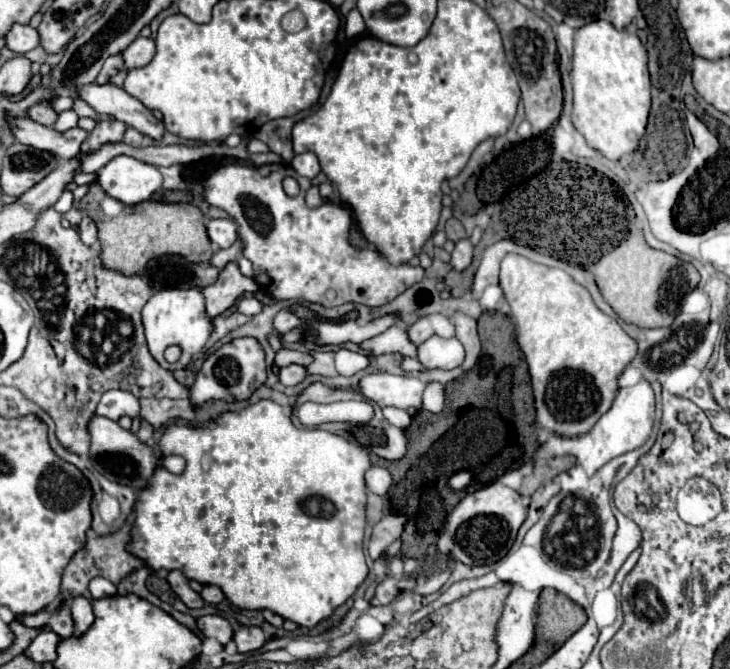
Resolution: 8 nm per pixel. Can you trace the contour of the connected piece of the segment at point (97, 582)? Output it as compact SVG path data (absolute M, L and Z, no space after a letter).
M93 578L89 582L89 590L93 598L107 598L107 596L115 596L117 594L117 586L111 584L105 578Z

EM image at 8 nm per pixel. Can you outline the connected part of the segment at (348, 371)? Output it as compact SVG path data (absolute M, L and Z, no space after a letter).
M339 348L335 354L335 368L341 376L353 376L369 366L369 358L359 352L351 352L347 348Z

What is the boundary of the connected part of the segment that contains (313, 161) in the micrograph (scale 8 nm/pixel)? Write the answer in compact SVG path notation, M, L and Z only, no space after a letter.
M303 152L303 154L297 154L291 162L291 166L305 178L315 178L319 172L321 172L321 166L319 166L319 160L313 152Z

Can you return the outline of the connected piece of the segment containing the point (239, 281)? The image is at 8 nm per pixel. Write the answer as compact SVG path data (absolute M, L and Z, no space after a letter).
M231 262L227 264L217 282L211 286L203 288L203 296L205 296L205 306L207 306L207 316L215 318L219 314L223 314L227 308L231 308L237 298L241 294L255 294L259 290L257 282L253 278L245 278L237 264Z

